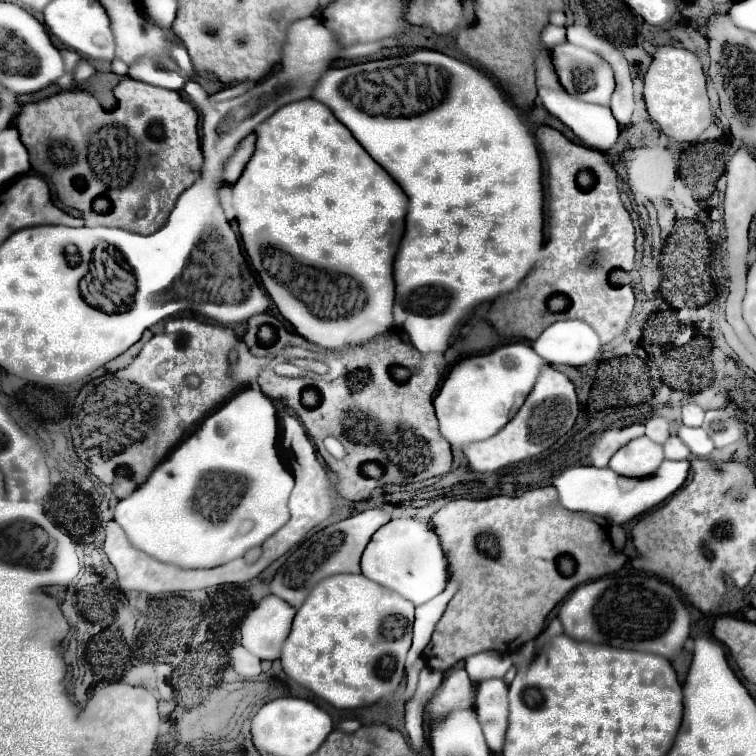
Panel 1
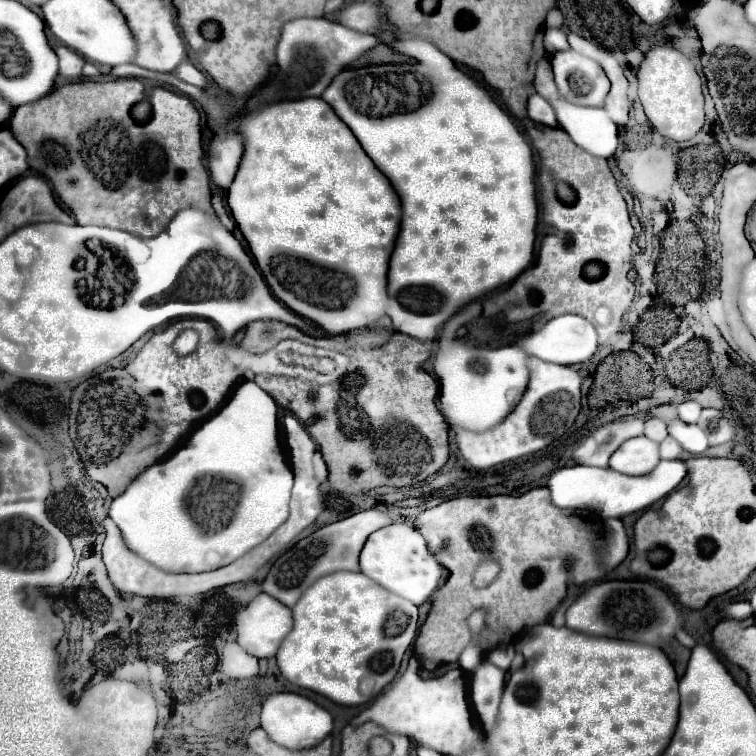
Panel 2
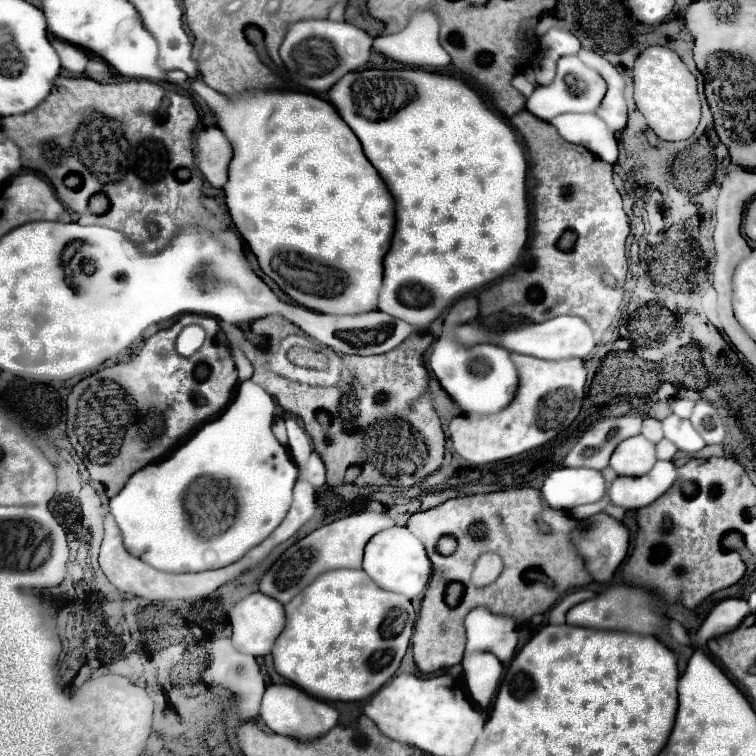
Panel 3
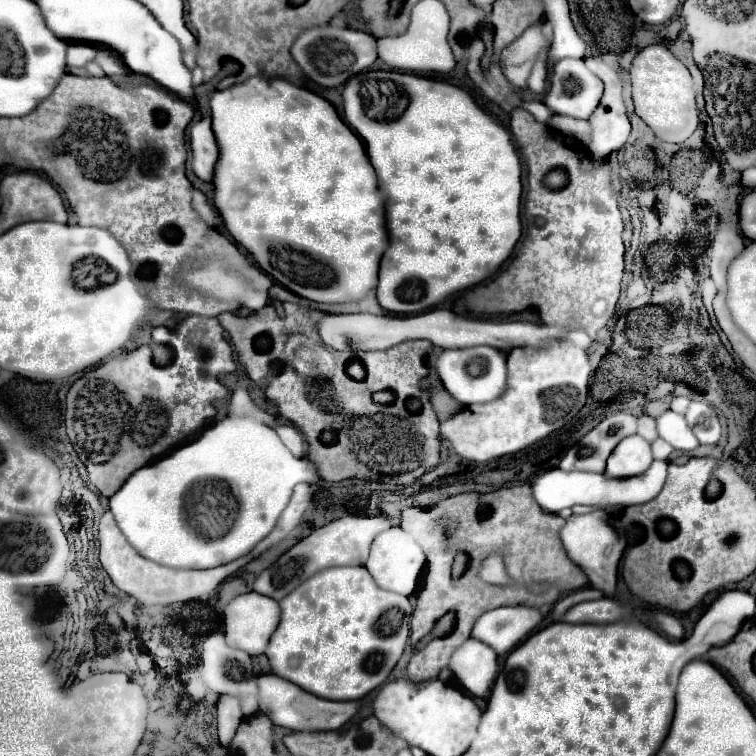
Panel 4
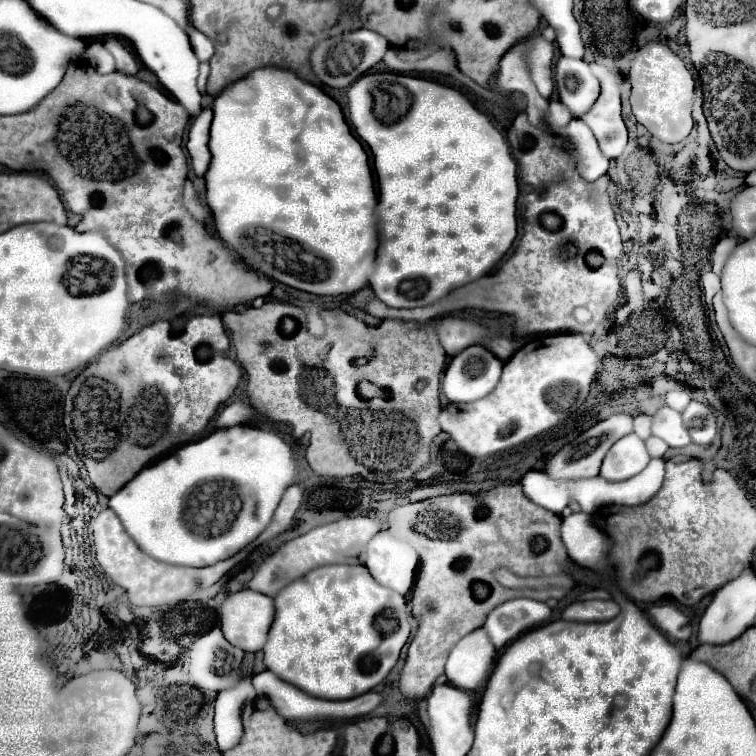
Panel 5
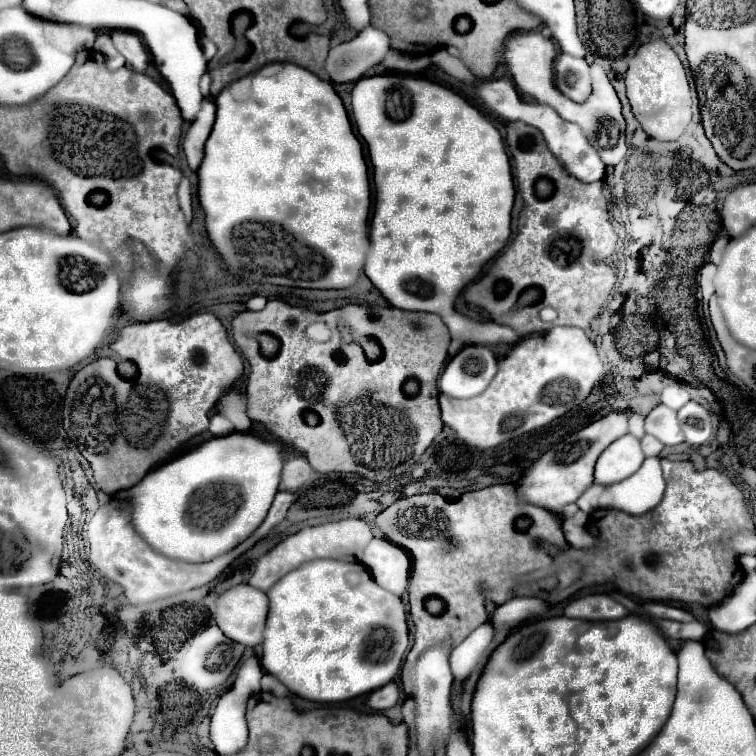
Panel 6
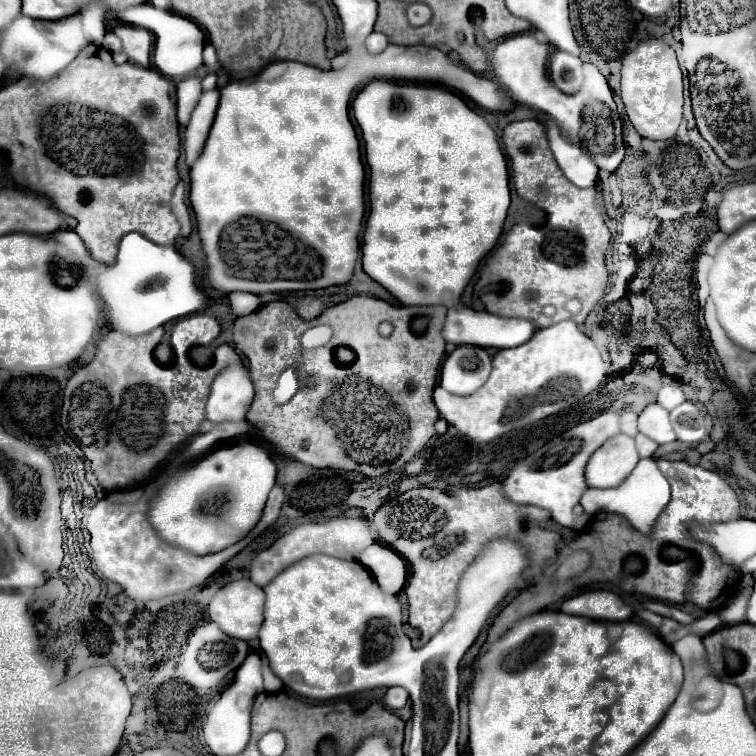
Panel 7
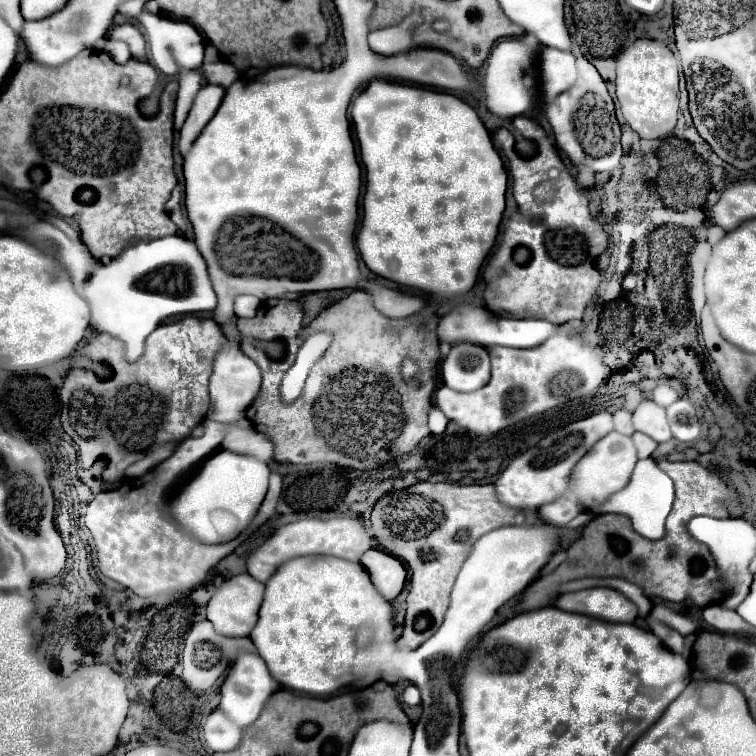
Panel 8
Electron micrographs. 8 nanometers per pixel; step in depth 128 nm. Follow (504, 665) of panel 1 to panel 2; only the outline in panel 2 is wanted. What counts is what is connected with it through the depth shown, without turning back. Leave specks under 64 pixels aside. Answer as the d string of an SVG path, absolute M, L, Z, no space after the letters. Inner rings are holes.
M466 646L466 648L464 648L464 656L462 656L462 660L460 660L460 666L470 672L472 668L476 668L476 664L478 664L482 658L486 658L486 654L480 654L480 652L474 652L474 654L472 654L470 646Z

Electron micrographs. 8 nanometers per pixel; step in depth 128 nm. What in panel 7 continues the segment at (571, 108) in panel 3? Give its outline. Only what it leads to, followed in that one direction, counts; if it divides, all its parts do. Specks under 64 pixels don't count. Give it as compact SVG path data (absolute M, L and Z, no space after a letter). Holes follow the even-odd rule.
M552 52L550 56L550 80L562 92L578 92L582 84L582 60L568 52Z

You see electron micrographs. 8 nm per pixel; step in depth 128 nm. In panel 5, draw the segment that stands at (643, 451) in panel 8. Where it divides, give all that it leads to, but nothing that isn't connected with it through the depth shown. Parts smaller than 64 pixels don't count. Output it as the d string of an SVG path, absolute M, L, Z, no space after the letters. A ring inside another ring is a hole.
M650 436L650 438L646 440L646 448L648 448L648 454L650 454L652 458L662 458L664 452L668 450L668 444L664 444L664 440L660 440L660 438L656 438L656 436Z

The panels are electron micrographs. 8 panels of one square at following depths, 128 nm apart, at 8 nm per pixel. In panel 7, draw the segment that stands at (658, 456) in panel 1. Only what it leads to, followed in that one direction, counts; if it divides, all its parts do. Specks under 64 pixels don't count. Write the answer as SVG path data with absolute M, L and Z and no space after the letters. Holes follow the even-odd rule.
M626 434L608 438L588 460L584 472L588 488L614 488L622 484L638 460L634 438Z

